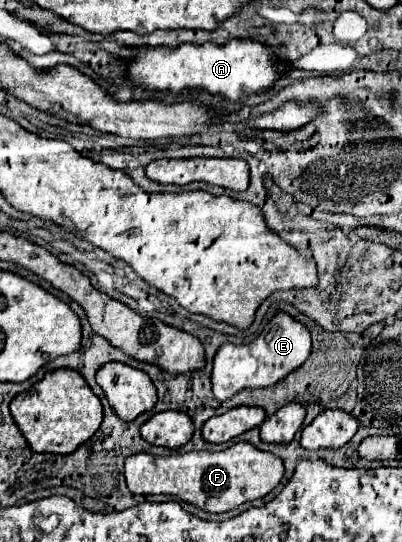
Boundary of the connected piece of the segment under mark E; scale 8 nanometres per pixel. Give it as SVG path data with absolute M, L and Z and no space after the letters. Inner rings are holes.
M279 312L257 340L247 346L223 344L213 360L213 394L217 400L227 400L245 388L269 388L295 372L311 354L309 330L285 312Z

